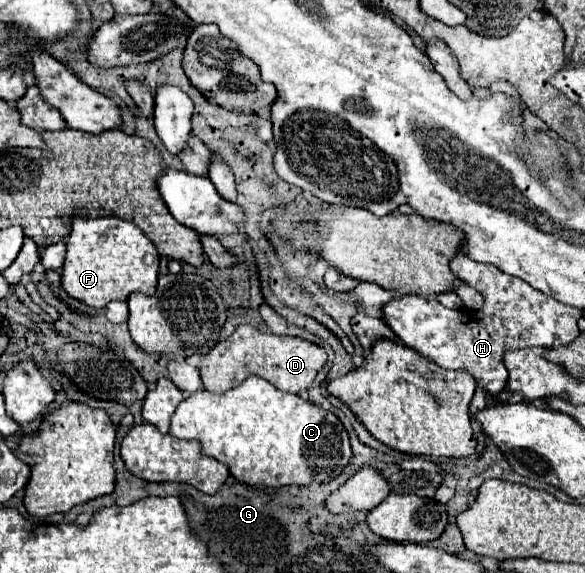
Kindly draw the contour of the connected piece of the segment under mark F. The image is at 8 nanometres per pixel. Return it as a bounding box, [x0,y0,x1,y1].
[61,216,159,310]

